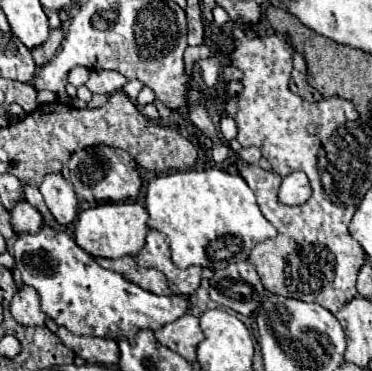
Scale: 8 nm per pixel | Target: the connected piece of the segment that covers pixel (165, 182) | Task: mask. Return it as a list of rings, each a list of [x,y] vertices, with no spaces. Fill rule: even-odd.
[[[220,168],[156,174],[146,186],[146,210],[150,214],[148,226],[168,238],[172,260],[178,268],[226,268],[228,264],[246,260],[258,242],[276,234],[246,180]]]

